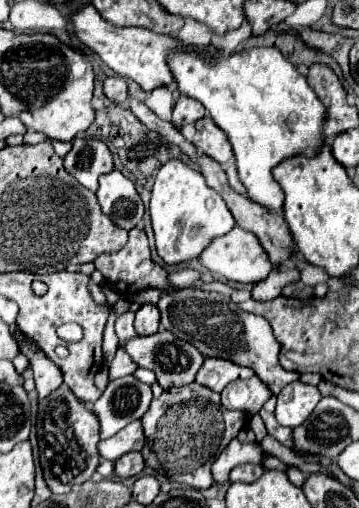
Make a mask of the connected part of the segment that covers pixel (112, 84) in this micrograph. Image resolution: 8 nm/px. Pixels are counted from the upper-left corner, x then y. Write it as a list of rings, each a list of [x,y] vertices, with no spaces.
[[[118,76],[114,78],[106,78],[104,80],[104,96],[110,98],[116,104],[124,104],[128,98],[128,90],[126,90],[126,82]]]

